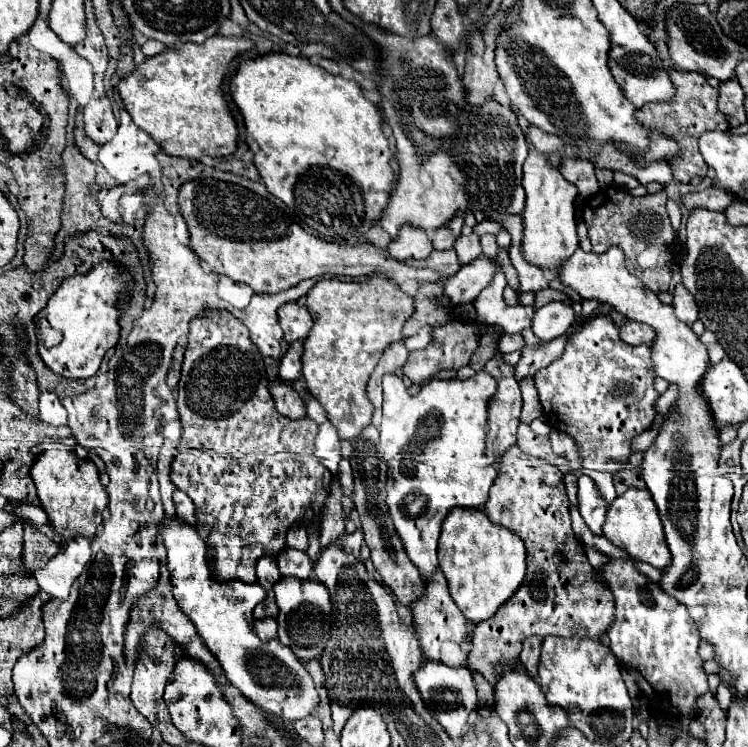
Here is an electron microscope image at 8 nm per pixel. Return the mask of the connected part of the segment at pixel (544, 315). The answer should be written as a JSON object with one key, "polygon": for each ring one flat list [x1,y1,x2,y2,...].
{"polygon":[[552,301,540,309,536,309,532,319,532,331,540,339,540,343,548,343,566,333,566,329,574,323,576,315,572,307]]}

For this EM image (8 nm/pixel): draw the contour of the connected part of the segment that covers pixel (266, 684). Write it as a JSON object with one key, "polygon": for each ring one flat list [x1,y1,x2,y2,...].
{"polygon":[[170,517,158,523,162,543,168,551,168,573,172,583,172,595,180,609,196,625,198,635,210,653,218,659,224,675,242,695,254,705,266,709,270,715,286,719,288,723,302,719,318,705,318,693,310,673,296,659,290,647,272,641,260,641,254,633,254,607,262,603,266,591,258,583,214,583,206,561,206,543,196,529,178,517]]}

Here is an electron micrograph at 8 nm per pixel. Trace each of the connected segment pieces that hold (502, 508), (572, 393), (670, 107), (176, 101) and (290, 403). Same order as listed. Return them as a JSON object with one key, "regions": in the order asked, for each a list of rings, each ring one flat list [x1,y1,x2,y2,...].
{"regions":[[[512,445,500,457,498,477,494,481,494,487,490,489,490,499,484,505,484,513,490,517,490,521,508,527,524,541,526,555,528,555,526,557,526,579,522,581,522,587,498,609,498,615,494,615,494,619,486,619,486,623,478,623,472,633,472,651,468,655,468,669,480,671,490,681,490,685,496,685,498,677,514,669,512,663,520,655,522,641,526,637,530,635,574,637,578,633,580,637,598,639,614,623,614,597,608,591,606,579,598,575,600,571,588,563,584,545,580,543,580,539,576,539,572,531,570,501,566,495,566,487,562,481,552,487,544,479,564,479,564,473,558,467,546,463,544,459,532,457,520,451,518,445]],[[610,317,588,321,578,335,568,339,564,353,534,375,544,415,552,427,566,431,578,449,586,469,606,463,628,463,632,439,654,421,654,371,650,371,650,347,626,345,618,339,618,327]],[[668,69,668,75,670,75,670,79,676,87,676,95,666,103,646,103,646,107,638,109,634,117,644,129,660,131,660,133,672,137,678,143,680,153,672,163,672,173,674,173,676,181,688,183,694,175,706,177,706,171,708,171,708,165,706,165,706,161,702,159,702,155,698,151,698,135,702,131,714,131,714,129,728,131,728,129,732,129,732,125,718,111,718,107,716,107,718,91,708,85,706,77,702,77,700,73,694,73,694,71,682,73,678,69]],[[214,35,206,39,204,43,178,43,178,47,168,47,156,57,148,57,142,61,142,67,136,67,130,75,120,79,118,91,122,97,122,103,132,117,132,121,146,131,166,155,174,157,186,157,186,159,202,159,206,155,210,157,228,157,236,151,238,141,238,129,236,121,228,109,228,103,224,99,222,81,226,75,226,69,230,61,246,51,252,49,252,41,246,37,224,37]],[[270,381,270,393,272,393,272,399,276,403,276,409,278,413,290,417,290,419,300,419,306,415,306,409,304,409,304,401,300,399,300,395,286,383,280,383,280,381]]]}

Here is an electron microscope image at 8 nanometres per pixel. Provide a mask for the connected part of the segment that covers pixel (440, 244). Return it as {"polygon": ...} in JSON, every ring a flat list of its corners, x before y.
{"polygon":[[440,227,438,231,432,233,432,247,438,249,438,251,444,251,444,249,452,249,454,245,454,235,448,227]]}

